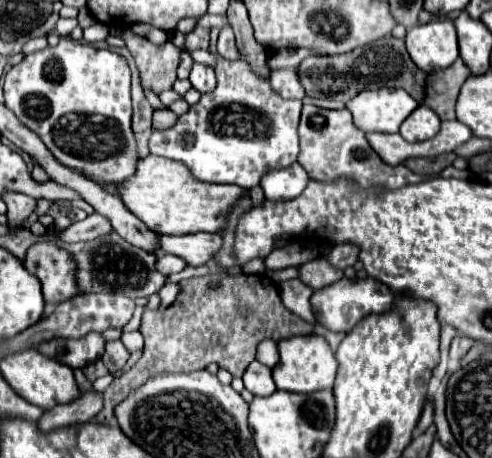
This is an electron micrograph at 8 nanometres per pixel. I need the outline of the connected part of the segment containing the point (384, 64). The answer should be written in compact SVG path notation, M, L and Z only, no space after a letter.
M390 34L372 44L366 44L364 48L354 48L352 52L346 52L340 56L304 58L302 64L298 66L298 72L308 96L328 98L338 102L348 102L360 90L364 90L364 86L366 88L380 88L380 86L402 88L416 102L422 102L426 96L426 80L428 80L428 74L424 74L408 56L404 40L394 38Z

